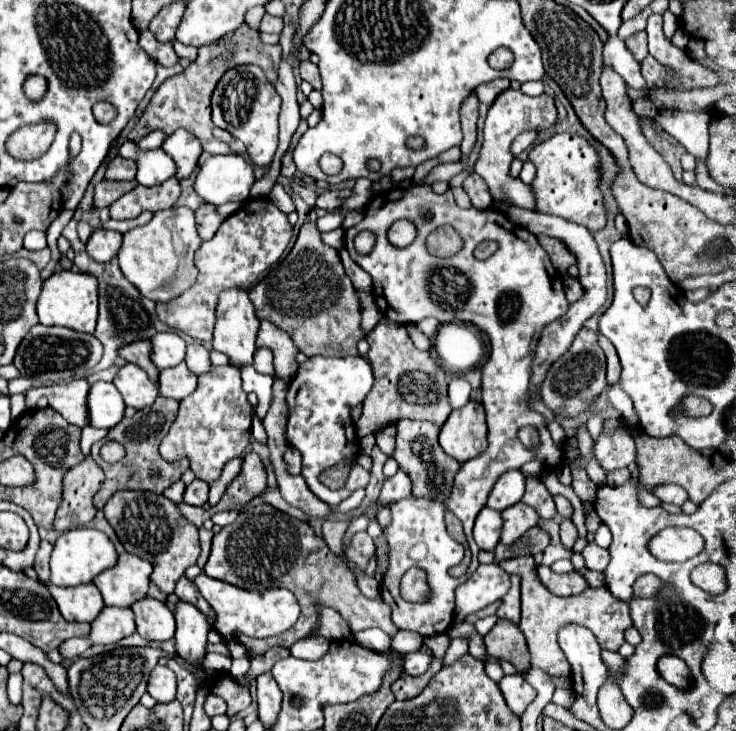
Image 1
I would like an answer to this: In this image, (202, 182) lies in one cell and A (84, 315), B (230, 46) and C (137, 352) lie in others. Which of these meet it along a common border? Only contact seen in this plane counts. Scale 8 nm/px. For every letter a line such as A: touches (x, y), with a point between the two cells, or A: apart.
A: apart
B: touches (221, 153)
C: apart

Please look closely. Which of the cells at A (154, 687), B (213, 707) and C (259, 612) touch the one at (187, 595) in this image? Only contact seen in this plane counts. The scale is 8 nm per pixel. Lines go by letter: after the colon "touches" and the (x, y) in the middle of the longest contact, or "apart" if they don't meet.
A: apart
B: apart
C: touches (205, 599)

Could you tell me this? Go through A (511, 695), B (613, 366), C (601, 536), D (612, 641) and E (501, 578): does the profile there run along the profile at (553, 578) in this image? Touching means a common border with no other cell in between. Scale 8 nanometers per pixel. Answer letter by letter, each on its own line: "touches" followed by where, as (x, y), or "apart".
A: apart
B: apart
C: apart
D: touches (551, 590)
E: apart

